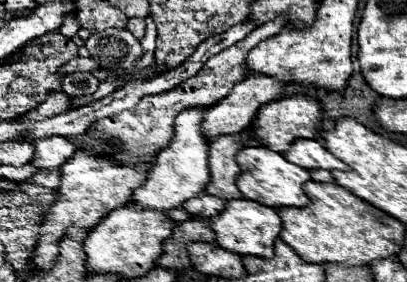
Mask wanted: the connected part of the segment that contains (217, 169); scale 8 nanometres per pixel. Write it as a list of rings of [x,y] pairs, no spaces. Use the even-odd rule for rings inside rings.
[[[251,132],[235,136],[219,136],[209,144],[209,170],[211,170],[211,186],[217,190],[205,190],[207,194],[219,196],[221,200],[243,198],[235,186],[239,176],[239,166],[235,164],[235,154],[243,148],[243,142],[251,140]]]

